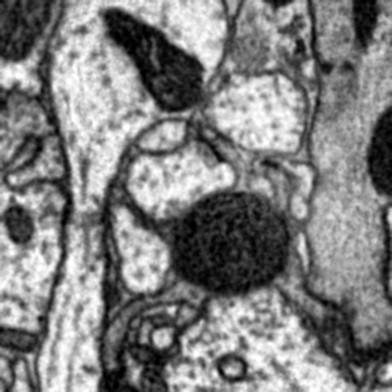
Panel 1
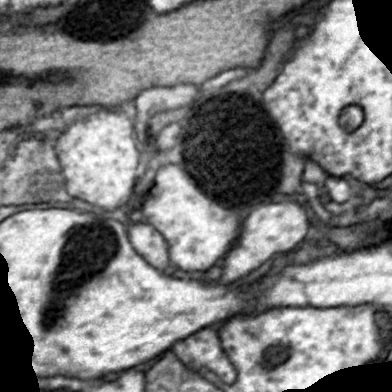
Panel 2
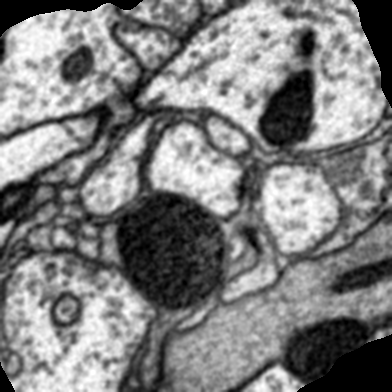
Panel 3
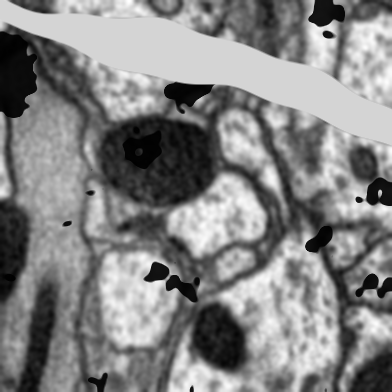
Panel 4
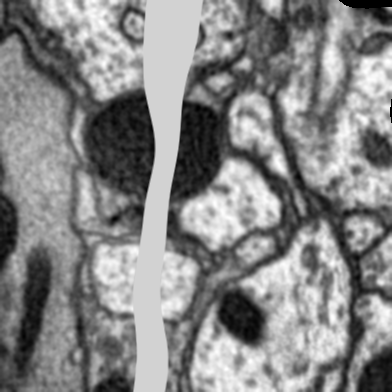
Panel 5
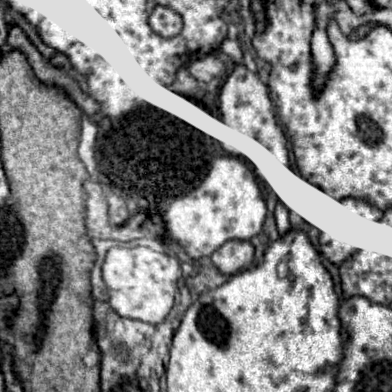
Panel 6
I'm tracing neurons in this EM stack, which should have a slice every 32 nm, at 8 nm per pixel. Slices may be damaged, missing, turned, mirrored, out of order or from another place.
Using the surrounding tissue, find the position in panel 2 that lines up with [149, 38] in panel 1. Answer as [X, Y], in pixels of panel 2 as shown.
[56, 284]

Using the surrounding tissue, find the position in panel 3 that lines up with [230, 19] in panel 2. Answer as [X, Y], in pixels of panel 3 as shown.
[208, 376]

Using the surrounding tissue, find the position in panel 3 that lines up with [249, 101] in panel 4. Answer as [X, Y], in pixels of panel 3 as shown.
[69, 199]

